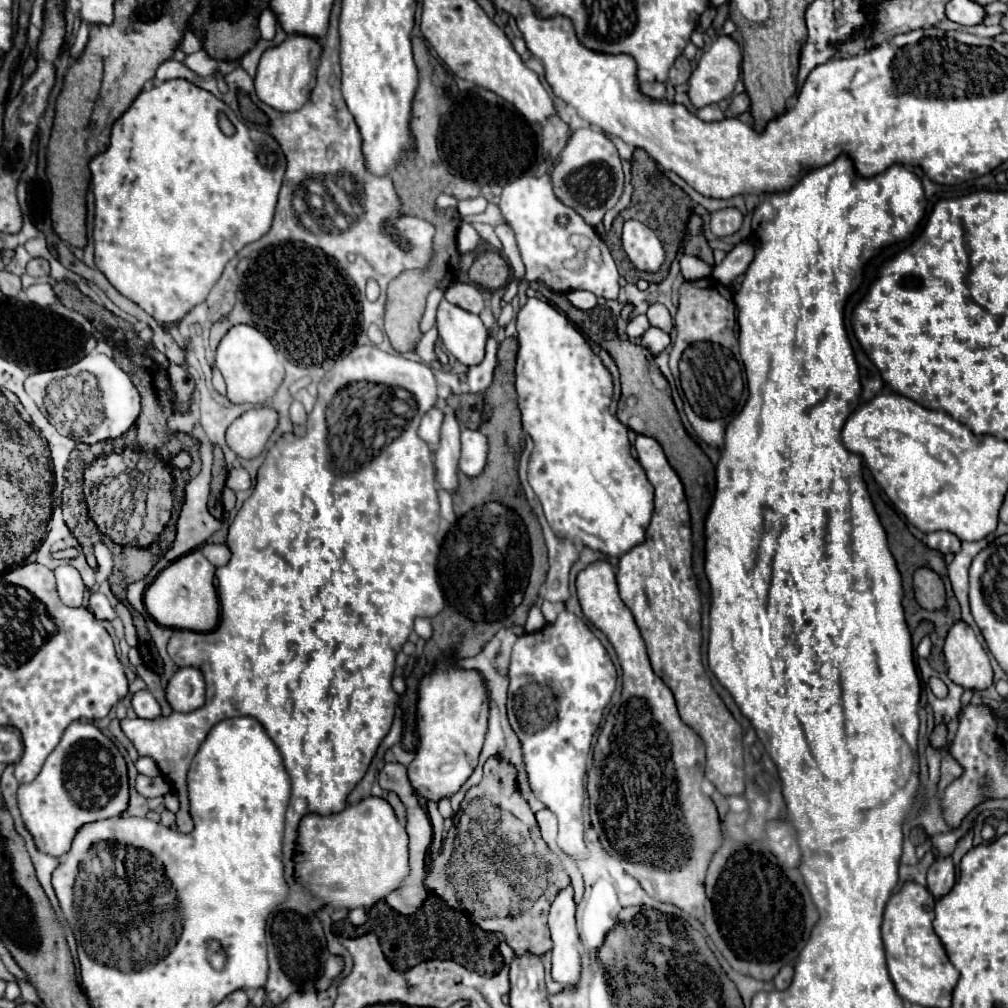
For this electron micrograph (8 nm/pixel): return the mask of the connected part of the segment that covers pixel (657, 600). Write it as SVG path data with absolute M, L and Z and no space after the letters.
M639 434L635 440L639 464L645 468L649 482L655 488L655 512L649 528L645 530L645 542L633 546L619 558L617 584L621 600L633 612L633 618L647 644L653 672L671 688L677 700L681 720L691 726L705 742L707 768L705 776L715 784L723 796L743 794L745 770L743 770L743 746L741 726L727 710L719 694L713 690L709 676L701 662L701 593L691 568L691 526L689 508L679 476L673 476L673 468L667 456L651 436Z

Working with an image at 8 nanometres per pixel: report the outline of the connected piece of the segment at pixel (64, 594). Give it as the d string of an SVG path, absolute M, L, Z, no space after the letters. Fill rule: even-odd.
M61 564L55 568L55 578L61 602L67 606L81 606L85 598L85 584L81 580L81 574L73 566Z

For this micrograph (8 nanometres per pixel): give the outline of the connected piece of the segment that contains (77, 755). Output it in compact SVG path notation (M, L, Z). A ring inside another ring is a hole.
M73 722L65 730L59 746L47 756L39 776L19 786L17 804L37 848L59 858L69 852L81 826L119 816L127 810L129 778L125 760L99 728L89 722Z

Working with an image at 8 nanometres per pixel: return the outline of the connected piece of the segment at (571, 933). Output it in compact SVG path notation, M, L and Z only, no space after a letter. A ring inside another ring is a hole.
M573 886L563 888L551 904L549 910L549 928L553 940L553 980L563 986L575 986L581 972L581 956L579 956L579 934L575 928L575 898Z

